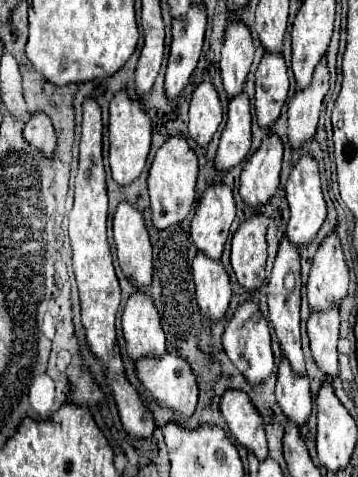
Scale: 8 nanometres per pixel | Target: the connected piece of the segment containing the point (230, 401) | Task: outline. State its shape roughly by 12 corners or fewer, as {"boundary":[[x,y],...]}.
{"boundary":[[226,391],[230,433],[266,459],[264,421],[244,391]]}

